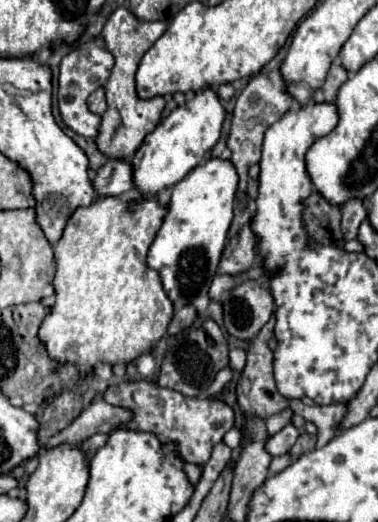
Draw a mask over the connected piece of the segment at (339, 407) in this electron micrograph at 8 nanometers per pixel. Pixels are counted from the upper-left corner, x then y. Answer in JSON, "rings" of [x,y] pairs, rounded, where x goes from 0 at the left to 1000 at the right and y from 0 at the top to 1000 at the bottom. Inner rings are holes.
{"rings":[[[767,766],[762,770],[767,785],[778,793],[794,793],[804,805],[836,812],[839,854],[857,854],[894,831],[894,816],[905,812],[921,778],[910,774],[873,774],[873,778],[841,778],[841,774],[799,774],[794,766]]]}

